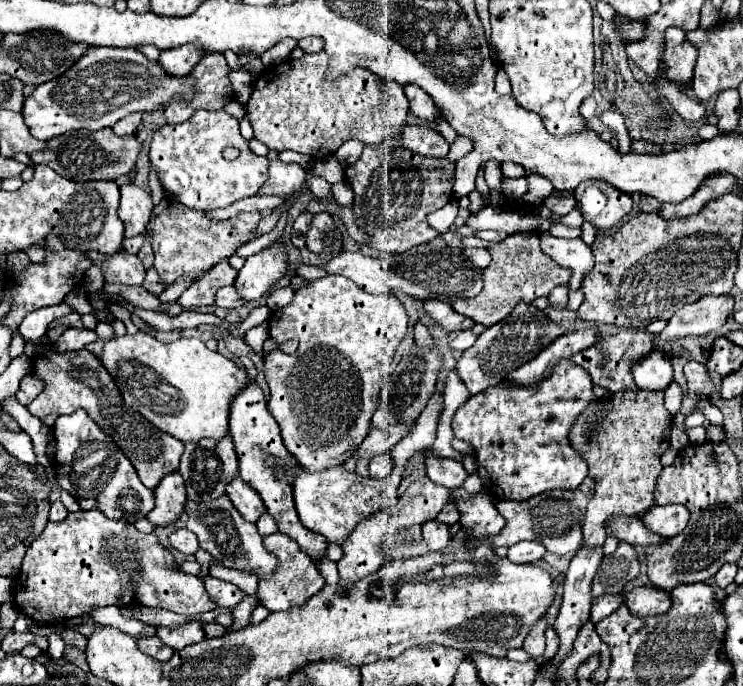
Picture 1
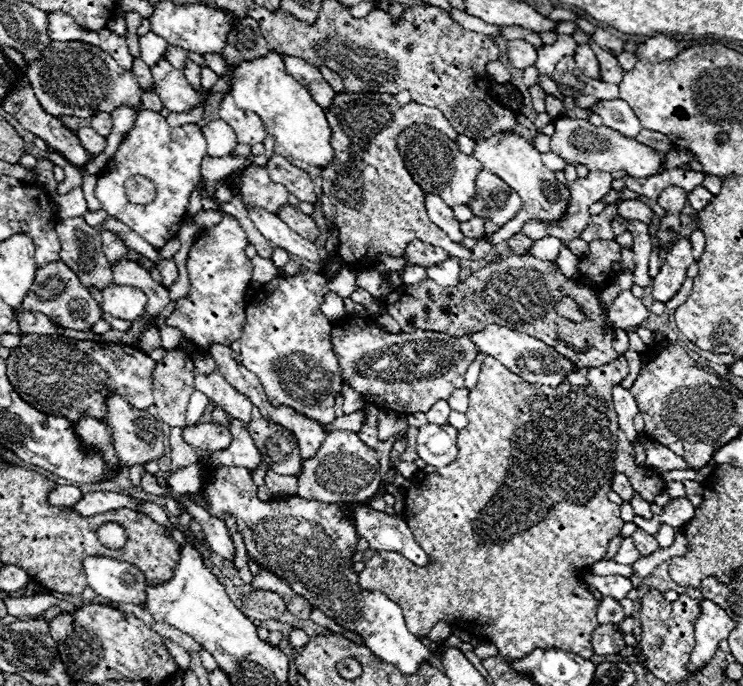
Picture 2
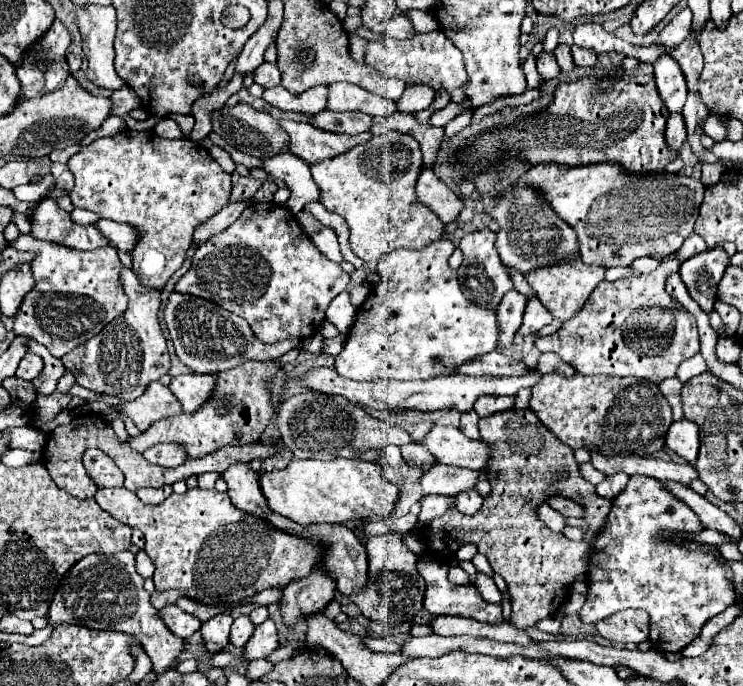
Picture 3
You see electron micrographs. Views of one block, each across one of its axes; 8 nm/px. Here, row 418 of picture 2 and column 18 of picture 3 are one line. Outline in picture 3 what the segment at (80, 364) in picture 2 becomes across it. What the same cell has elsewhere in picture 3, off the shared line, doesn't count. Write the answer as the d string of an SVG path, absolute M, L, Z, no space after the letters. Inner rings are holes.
M54 20L52 28L24 54L24 64L16 68L16 74L22 84L20 100L44 96L44 94L56 90L56 86L64 84L64 80L70 74L68 64L66 64L66 48L68 46L70 46L70 32L66 30L66 26L60 20Z

